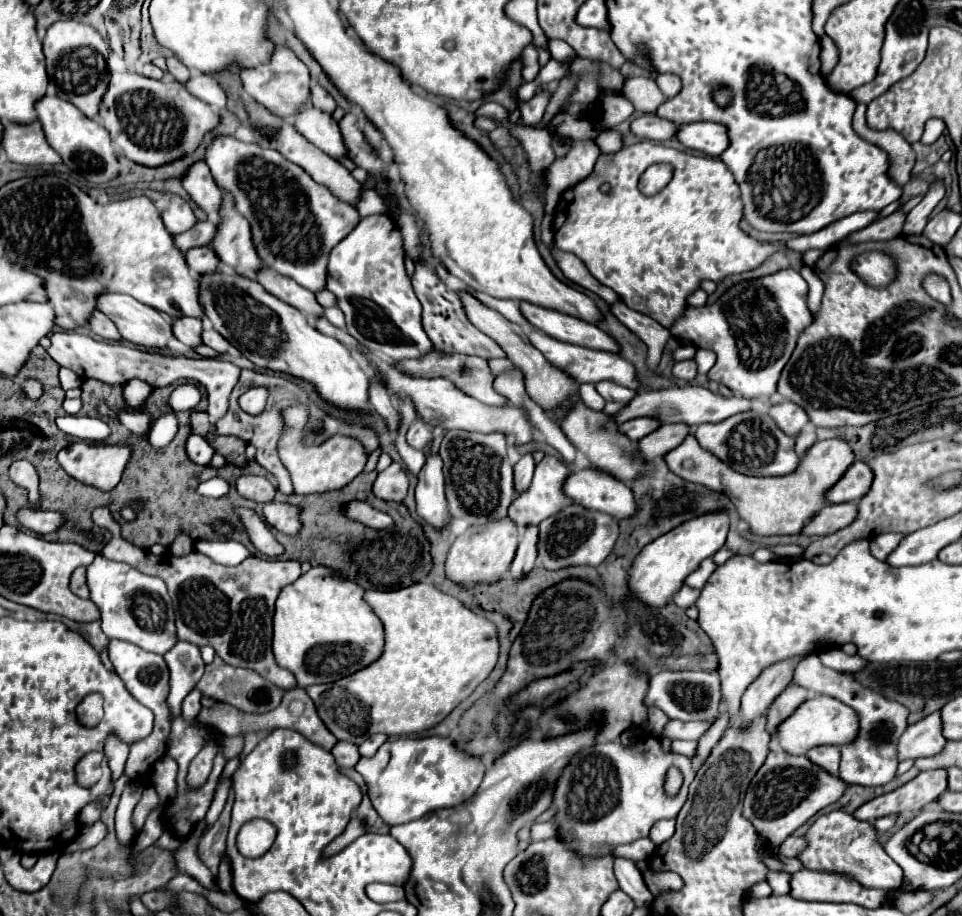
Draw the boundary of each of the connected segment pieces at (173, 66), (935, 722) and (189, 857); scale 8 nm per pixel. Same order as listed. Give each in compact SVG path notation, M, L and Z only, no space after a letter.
M174 56L166 58L166 64L168 64L168 72L178 80L178 82L186 82L190 78L190 70Z
M934 712L906 728L898 742L898 760L916 760L920 756L938 754L944 748L944 742L946 738L942 736L942 718L940 712Z
M188 838L182 842L182 846L176 850L176 866L180 868L180 872L196 878L204 888L218 890L214 874L196 856L196 844L198 844L198 838Z

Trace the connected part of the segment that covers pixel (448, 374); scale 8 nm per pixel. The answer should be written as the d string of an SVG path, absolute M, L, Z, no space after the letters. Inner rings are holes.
M432 350L428 354L428 358L420 358L420 360L408 360L408 362L400 362L398 364L406 374L418 376L418 378L448 378L458 390L462 390L464 394L488 404L488 406L506 406L508 398L504 398L502 394L498 394L492 386L494 382L494 374L488 366L488 362L484 358L476 358L476 356L466 356L466 354L436 354L436 350Z

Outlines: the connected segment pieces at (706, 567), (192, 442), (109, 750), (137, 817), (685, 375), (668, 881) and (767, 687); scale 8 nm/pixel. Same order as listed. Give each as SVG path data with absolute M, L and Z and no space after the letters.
M706 558L692 574L688 574L686 576L686 580L684 580L684 584L686 586L690 586L690 588L702 588L704 586L704 582L708 580L708 576L712 574L712 570L716 568L716 564L710 560L710 558Z
M190 434L188 440L186 440L186 454L188 454L188 458L192 462L206 466L210 462L214 450L212 450L212 446L204 438L200 438L196 434Z
M108 738L106 746L104 746L104 754L108 756L108 764L112 770L112 782L114 782L124 772L124 764L128 758L128 746L124 746L122 742L116 742L114 738Z
M152 785L145 786L140 801L134 808L132 819L137 831L140 831L150 811L160 806L160 799Z
M684 360L684 362L676 362L672 366L672 376L678 380L686 380L690 382L696 376L696 362L694 360Z
M646 866L642 868L642 876L644 876L644 882L648 886L648 890L656 896L658 892L662 890L680 890L682 882L680 882L680 876L678 874L672 874L672 872L652 872L648 870Z
M808 654L780 660L762 670L762 674L748 686L748 690L742 696L742 712L744 712L742 724L750 724L768 710L772 698L776 698L776 694L780 694L780 690L784 690L792 682L794 668L806 656Z

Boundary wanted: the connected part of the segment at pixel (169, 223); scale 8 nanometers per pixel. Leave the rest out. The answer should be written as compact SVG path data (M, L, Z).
M172 196L170 208L162 214L162 220L164 220L164 226L166 226L166 230L170 234L188 232L198 222L196 216L194 216L194 212L192 212L192 208L188 206L188 202L182 200L180 196Z

